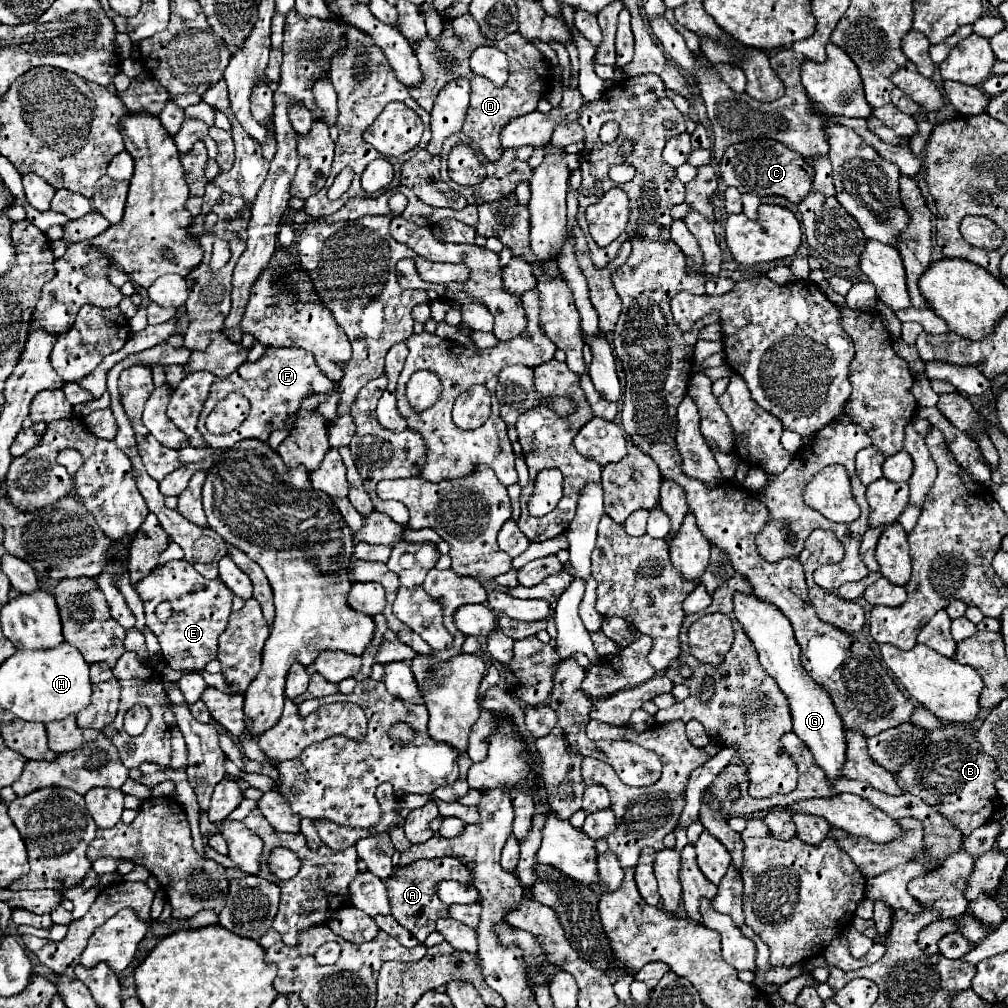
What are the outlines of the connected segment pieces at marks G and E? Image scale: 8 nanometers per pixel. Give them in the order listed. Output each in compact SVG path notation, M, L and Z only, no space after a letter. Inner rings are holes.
M736 594L734 596L734 612L742 628L746 630L748 638L754 642L756 652L760 656L760 664L772 678L776 678L780 690L786 694L792 710L792 722L794 722L794 734L806 742L806 746L812 750L816 764L826 772L830 780L836 780L842 776L842 764L846 760L846 738L844 738L844 724L838 712L834 710L834 702L830 702L830 694L822 690L804 670L800 662L800 650L794 642L794 634L790 630L788 618L774 610L774 606L760 602L754 594Z
M170 560L144 576L134 590L144 604L146 624L156 634L164 660L174 670L202 670L210 660L216 658L218 636L222 630L226 630L234 598L220 578L206 580L186 560ZM164 600L172 604L172 616L162 622L156 618L156 606Z

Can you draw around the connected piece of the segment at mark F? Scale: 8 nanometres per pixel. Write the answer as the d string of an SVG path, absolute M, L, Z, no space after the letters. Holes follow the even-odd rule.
M268 348L264 352L264 356L258 360L258 362L244 362L238 366L236 372L232 372L228 378L220 380L216 378L212 388L210 388L210 394L204 402L204 408L200 412L200 420L198 420L198 432L206 438L206 442L212 446L212 448L232 448L236 442L244 440L244 438L258 438L258 440L268 440L272 428L278 430L284 426L288 414L292 416L292 420L298 418L298 406L302 402L302 398L306 398L308 392L324 392L328 398L328 402L320 404L318 406L318 412L324 416L326 422L332 422L336 418L336 406L338 406L338 386L334 386L334 382L330 382L316 366L314 362L314 356L312 354L306 354L306 350L298 350L298 348L286 348L286 350L274 350L274 348ZM230 392L240 392L240 394L252 394L252 410L250 410L250 416L244 420L242 426L238 426L236 430L232 430L230 434L226 436L214 436L206 430L206 414L212 412L212 408L222 400L226 398Z

